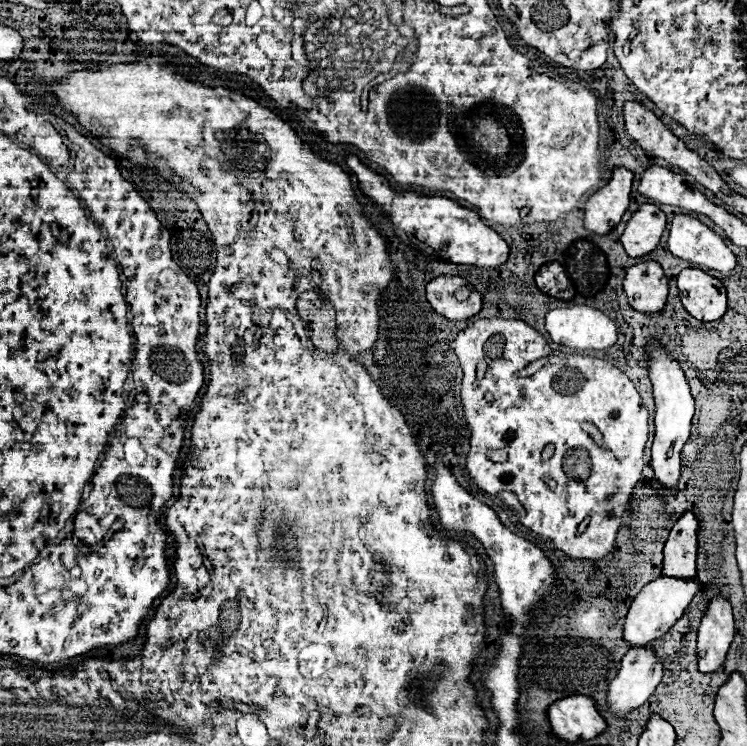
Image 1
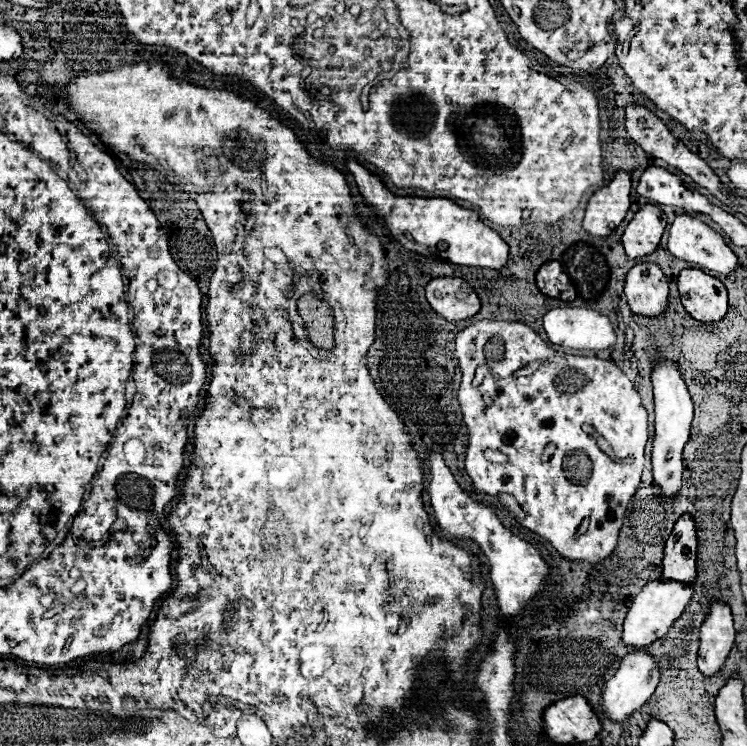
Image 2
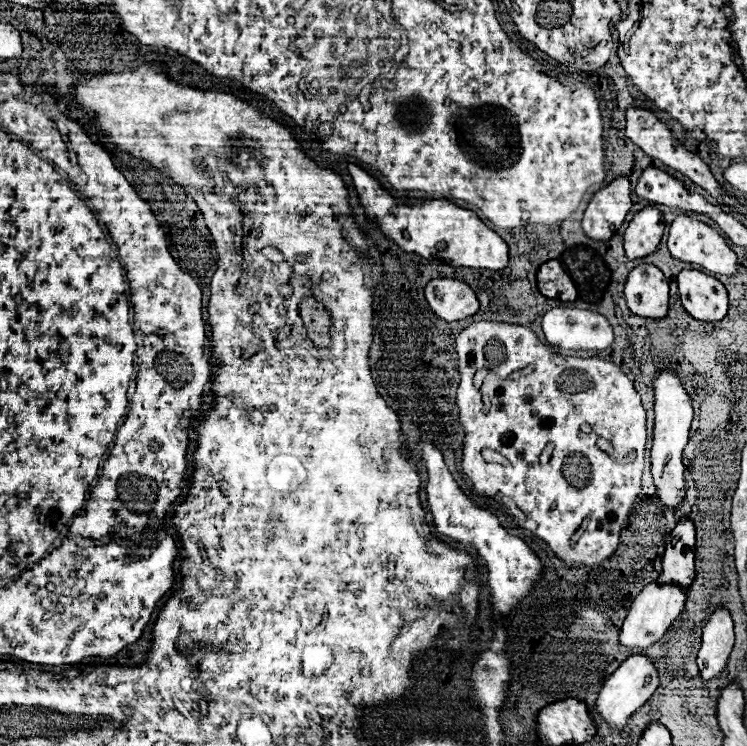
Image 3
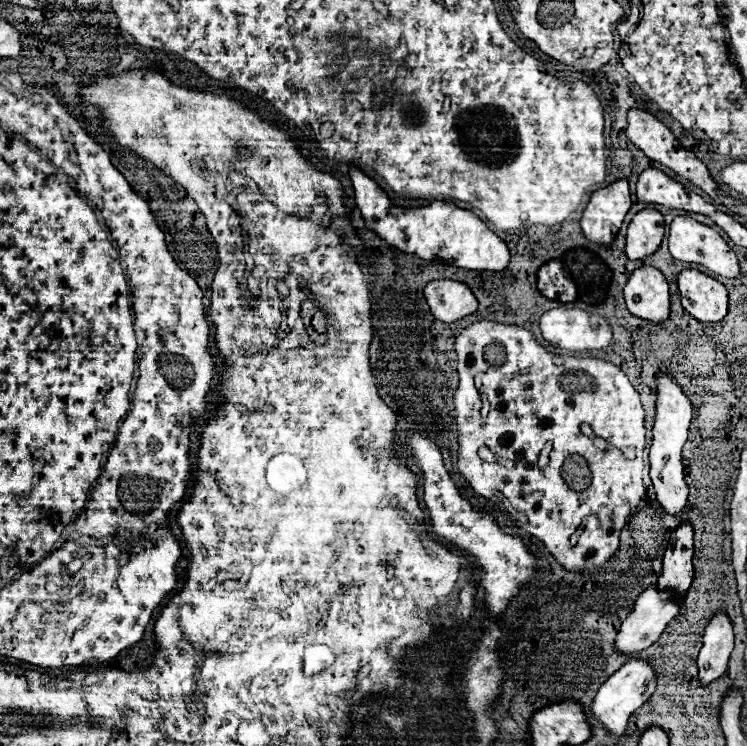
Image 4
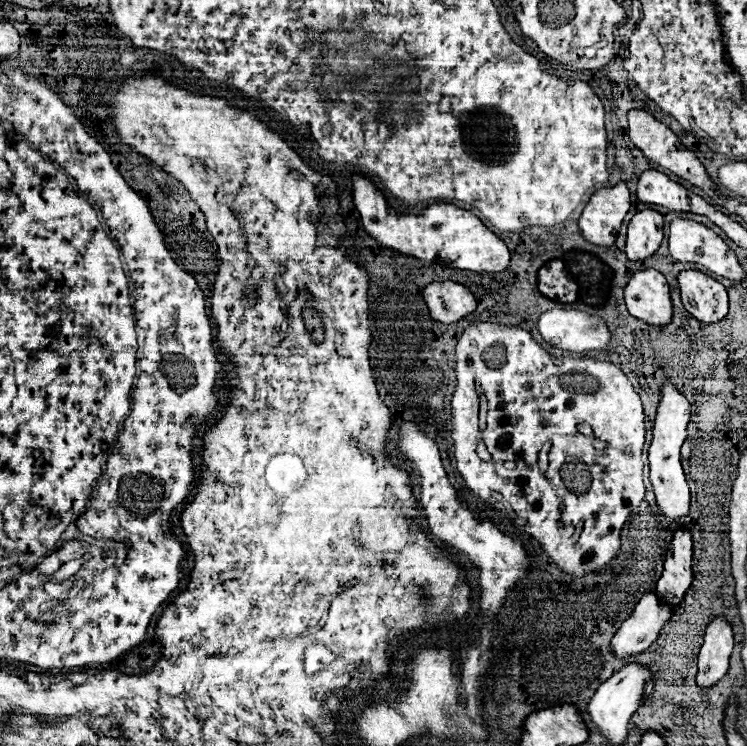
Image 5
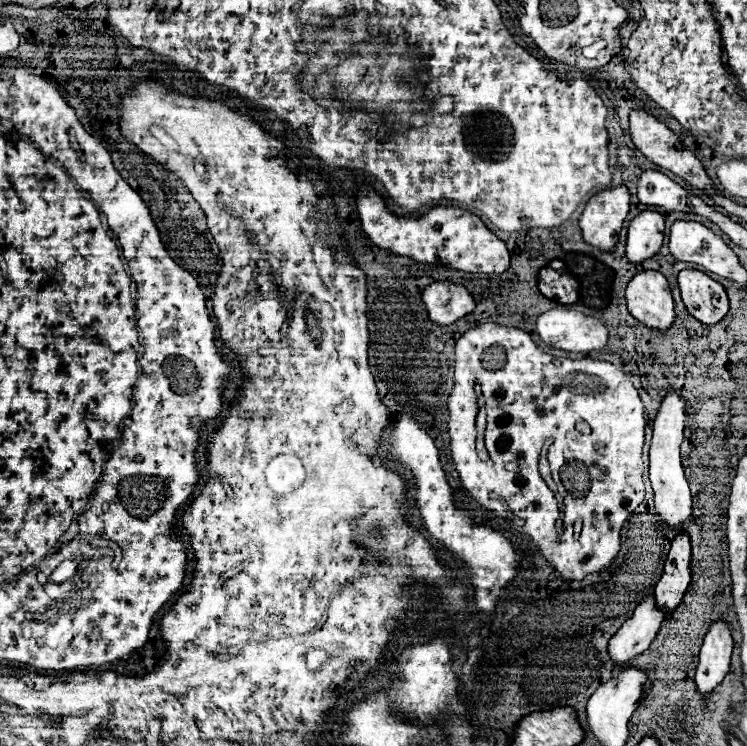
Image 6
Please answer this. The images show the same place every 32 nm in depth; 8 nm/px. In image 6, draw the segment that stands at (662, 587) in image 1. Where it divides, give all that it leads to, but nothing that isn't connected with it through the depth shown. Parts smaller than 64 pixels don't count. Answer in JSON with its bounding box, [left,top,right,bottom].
[610,598,666,666]

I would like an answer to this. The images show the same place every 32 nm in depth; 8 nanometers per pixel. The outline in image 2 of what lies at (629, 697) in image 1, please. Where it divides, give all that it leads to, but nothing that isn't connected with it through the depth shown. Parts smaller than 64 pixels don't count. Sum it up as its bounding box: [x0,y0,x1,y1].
[600,650,660,724]

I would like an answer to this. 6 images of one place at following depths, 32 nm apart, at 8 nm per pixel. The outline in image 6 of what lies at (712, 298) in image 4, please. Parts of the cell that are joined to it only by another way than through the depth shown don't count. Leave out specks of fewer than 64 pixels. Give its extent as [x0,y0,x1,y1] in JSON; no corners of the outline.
[678,270,728,324]

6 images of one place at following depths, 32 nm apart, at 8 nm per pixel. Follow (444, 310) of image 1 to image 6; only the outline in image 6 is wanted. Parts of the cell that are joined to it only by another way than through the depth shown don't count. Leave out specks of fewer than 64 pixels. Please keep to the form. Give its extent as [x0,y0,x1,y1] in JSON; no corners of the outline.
[422,282,474,324]

